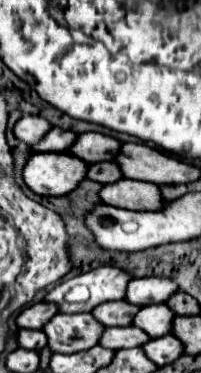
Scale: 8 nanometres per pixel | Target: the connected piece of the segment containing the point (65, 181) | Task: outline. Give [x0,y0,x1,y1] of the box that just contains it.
[22,152,84,196]

